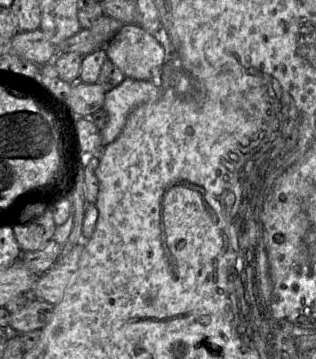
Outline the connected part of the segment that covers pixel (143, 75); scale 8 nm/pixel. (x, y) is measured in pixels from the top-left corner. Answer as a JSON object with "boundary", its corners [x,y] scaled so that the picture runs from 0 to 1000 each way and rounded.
{"boundary":[[[396,64],[329,131],[339,159],[396,214],[481,223],[522,170],[500,100],[434,64]]]}

